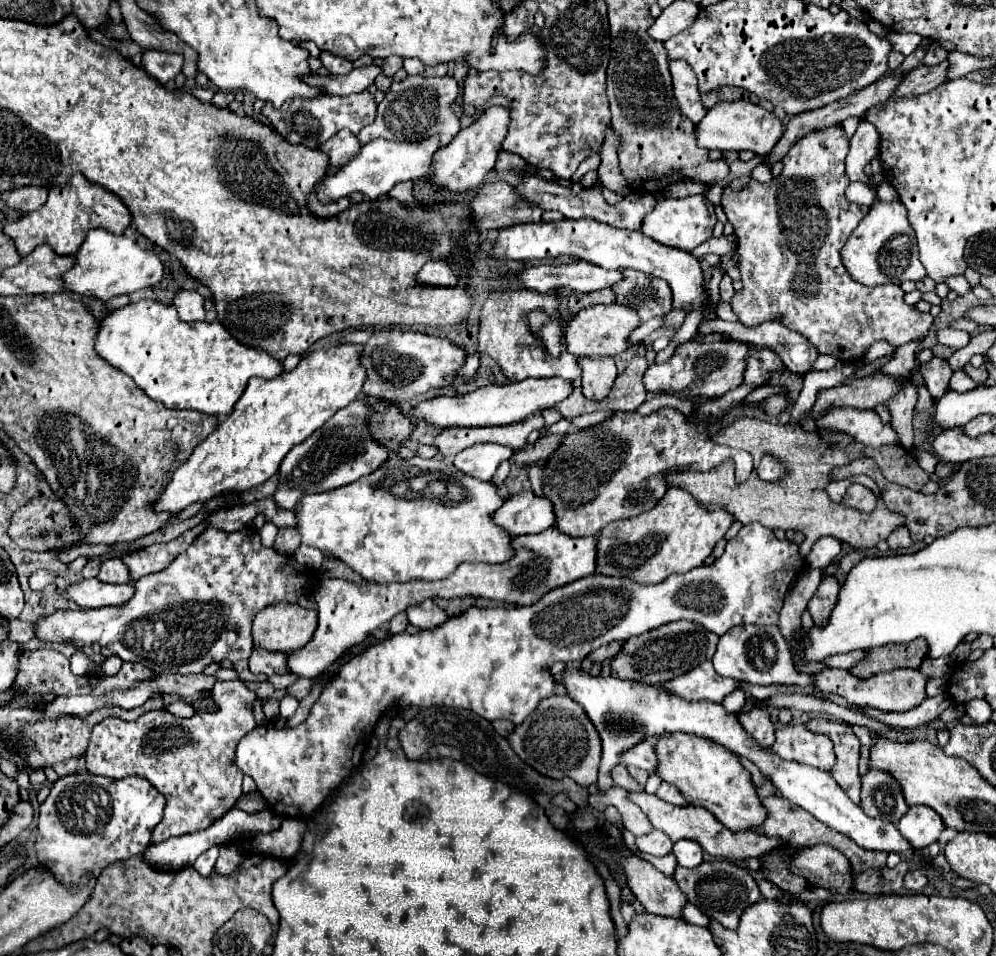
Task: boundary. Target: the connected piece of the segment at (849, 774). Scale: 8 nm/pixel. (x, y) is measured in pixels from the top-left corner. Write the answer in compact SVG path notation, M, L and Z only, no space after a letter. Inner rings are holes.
M812 718L804 726L816 734L826 734L834 742L836 764L830 770L832 777L846 791L852 802L859 804L861 794L861 778L858 774L860 740L852 732L852 728L844 722L824 720L824 718Z

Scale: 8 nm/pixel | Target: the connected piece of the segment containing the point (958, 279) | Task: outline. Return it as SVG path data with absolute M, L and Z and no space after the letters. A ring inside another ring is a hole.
M950 276L950 278L944 278L944 284L946 284L950 290L958 292L958 294L966 294L966 292L970 290L970 284L966 282L964 276Z

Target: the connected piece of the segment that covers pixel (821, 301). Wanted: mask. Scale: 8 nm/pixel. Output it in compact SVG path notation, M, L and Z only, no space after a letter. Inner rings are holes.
M830 126L830 128L822 128L822 130L814 130L810 134L806 134L804 138L800 138L798 142L794 142L794 146L790 148L790 152L786 152L786 156L782 158L782 174L774 180L770 180L768 184L760 184L756 180L750 180L750 184L740 190L740 192L734 192L730 190L728 186L724 188L724 200L722 200L722 208L724 208L724 214L728 216L728 222L734 226L734 236L736 236L736 252L740 256L740 274L742 274L742 284L744 288L740 292L734 294L734 298L730 300L730 306L734 310L734 314L738 316L738 322L742 322L744 326L758 326L762 322L768 322L768 320L778 320L780 324L784 324L786 328L790 328L792 332L798 332L802 334L816 350L818 354L830 354L834 356L836 360L840 362L854 362L858 358L862 358L866 354L866 350L878 342L878 340L886 340L890 342L894 348L900 348L902 344L908 344L912 340L924 340L928 336L928 330L932 326L932 316L928 312L920 312L916 310L914 306L908 306L904 302L904 292L898 284L886 284L886 286L874 286L874 288L866 288L854 280L850 280L850 274L846 272L844 264L842 264L842 258L840 258L840 250L844 246L844 242L848 240L848 236L852 234L852 230L858 226L858 222L868 214L868 208L862 206L862 204L854 204L854 202L848 202L846 200L846 188L850 184L850 178L846 176L846 170L844 170L844 158L848 154L848 138L844 134L844 128L842 126Z

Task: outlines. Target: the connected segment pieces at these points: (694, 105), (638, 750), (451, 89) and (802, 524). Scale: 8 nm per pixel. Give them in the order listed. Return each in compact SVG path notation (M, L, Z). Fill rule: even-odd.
M670 60L670 72L674 82L674 96L678 100L682 114L688 116L694 124L698 124L706 116L706 112L700 102L696 72L686 60Z
M646 738L644 742L636 744L634 748L630 748L628 752L622 754L622 764L636 766L646 772L654 772L658 766L658 756L656 756L654 748L656 748L656 740Z
M406 76L400 82L394 82L386 92L384 100L378 104L378 116L374 124L362 128L358 140L368 144L374 138L394 140L394 142L416 142L426 136L440 134L442 146L446 146L460 132L460 118L454 114L452 104L458 96L458 82L452 76L444 78L424 78L424 76ZM420 124L420 132L418 132Z
M736 420L732 426L728 426L724 432L718 432L712 436L718 444L740 448L752 454L754 465L759 464L765 454L774 454L778 460L788 468L788 476L784 476L778 482L762 482L753 470L748 480L736 482L734 480L734 460L724 460L720 466L712 468L706 474L694 474L694 472L682 472L682 474L670 474L668 482L670 486L682 486L686 488L700 504L704 504L710 510L724 508L730 514L734 514L736 520L742 524L748 522L760 522L766 528L782 528L782 530L800 530L805 535L805 540L800 545L800 554L807 558L812 544L822 536L834 536L854 548L874 548L880 538L886 540L892 530L898 526L904 526L906 520L900 514L894 514L878 500L876 508L870 514L862 514L860 510L848 508L842 502L832 502L826 494L826 484L830 482L830 474L836 466L846 466L862 456L870 456L878 468L882 470L884 478L888 482L920 490L928 482L928 474L916 464L914 454L898 444L894 446L880 446L870 448L862 442L854 440L846 432L834 432L834 430L818 430L818 432L806 432L800 424L770 424L764 420Z

